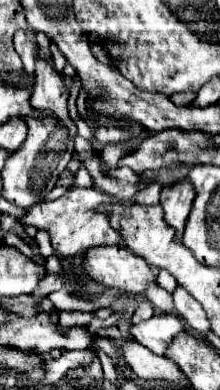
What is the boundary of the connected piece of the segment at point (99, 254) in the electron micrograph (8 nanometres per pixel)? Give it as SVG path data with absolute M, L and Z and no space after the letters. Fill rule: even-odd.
M122 244L88 250L84 272L96 282L128 294L144 294L148 286L156 284L156 276L144 258L138 258Z

